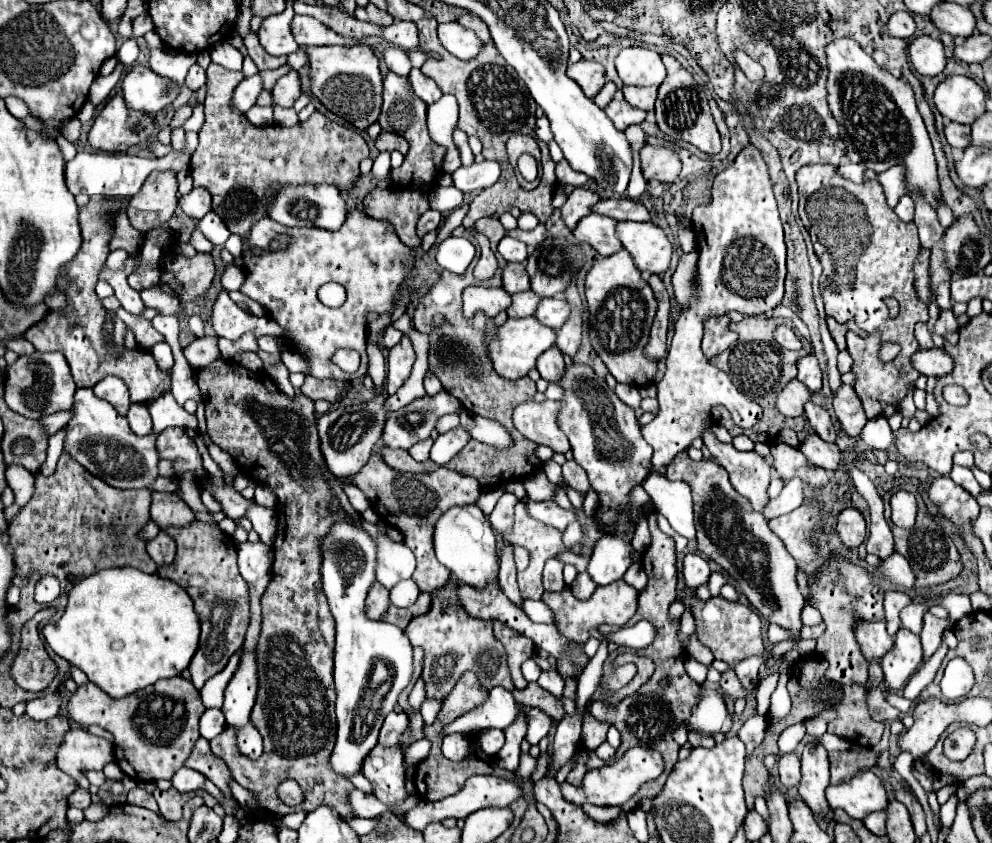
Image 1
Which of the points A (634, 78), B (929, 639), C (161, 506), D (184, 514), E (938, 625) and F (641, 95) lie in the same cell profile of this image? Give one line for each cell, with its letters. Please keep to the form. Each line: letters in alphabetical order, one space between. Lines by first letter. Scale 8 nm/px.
A
B E
C D
F

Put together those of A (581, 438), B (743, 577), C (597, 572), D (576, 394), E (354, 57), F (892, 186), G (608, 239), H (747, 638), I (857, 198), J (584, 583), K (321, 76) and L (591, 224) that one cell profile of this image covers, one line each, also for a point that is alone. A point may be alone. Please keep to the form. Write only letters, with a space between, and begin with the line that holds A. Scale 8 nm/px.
A D
B
C
E K
F
G L
H
I
J

